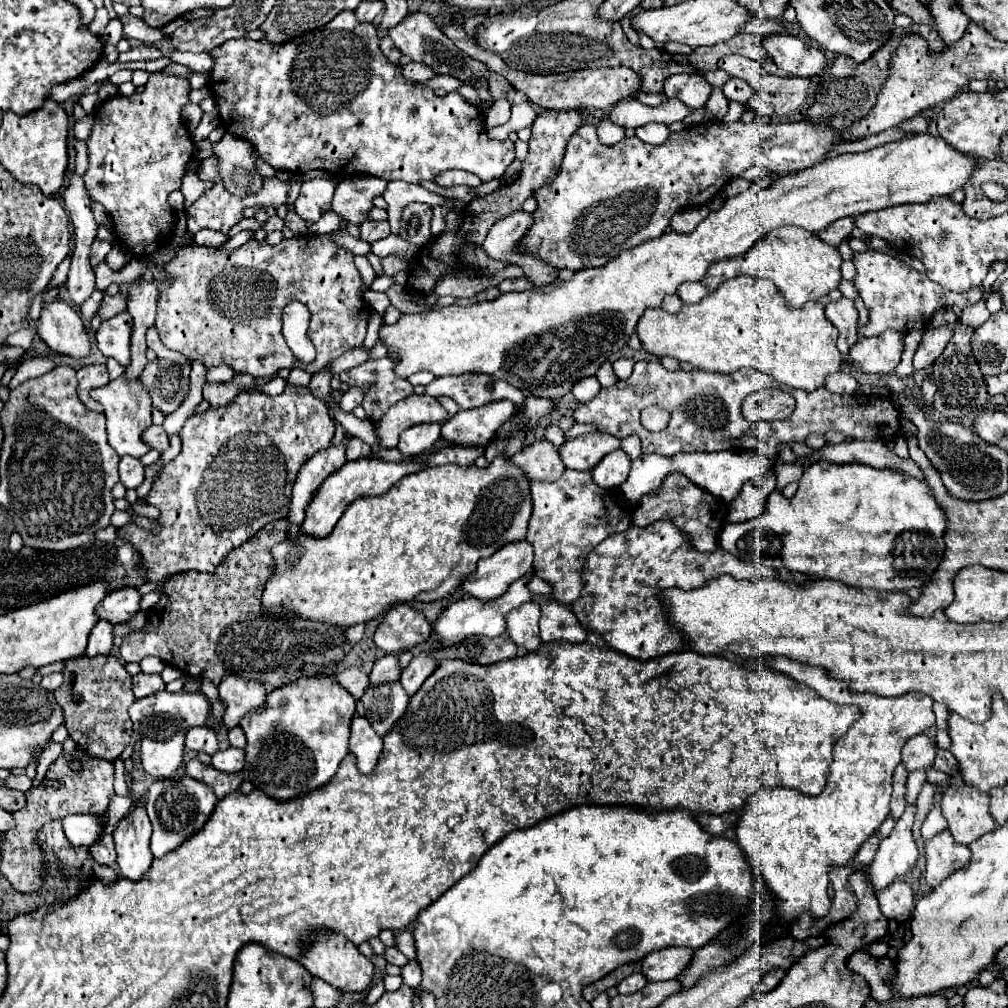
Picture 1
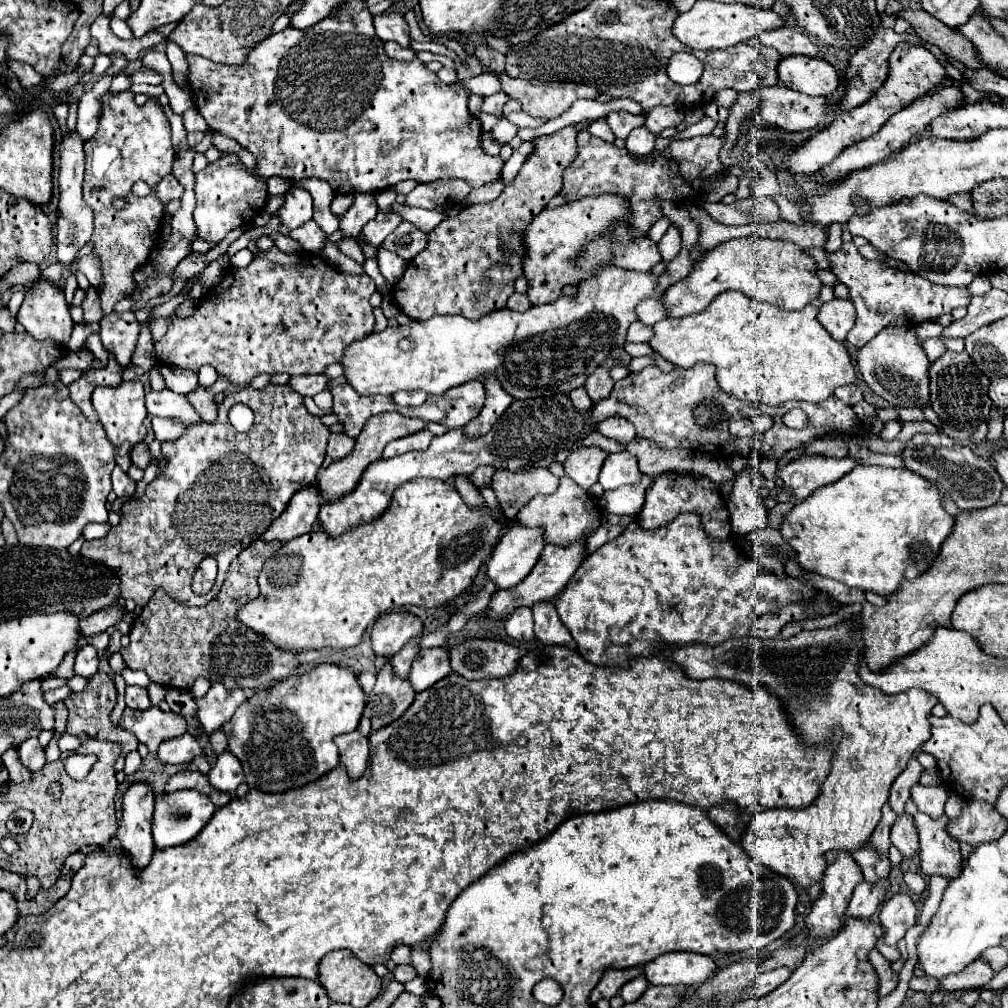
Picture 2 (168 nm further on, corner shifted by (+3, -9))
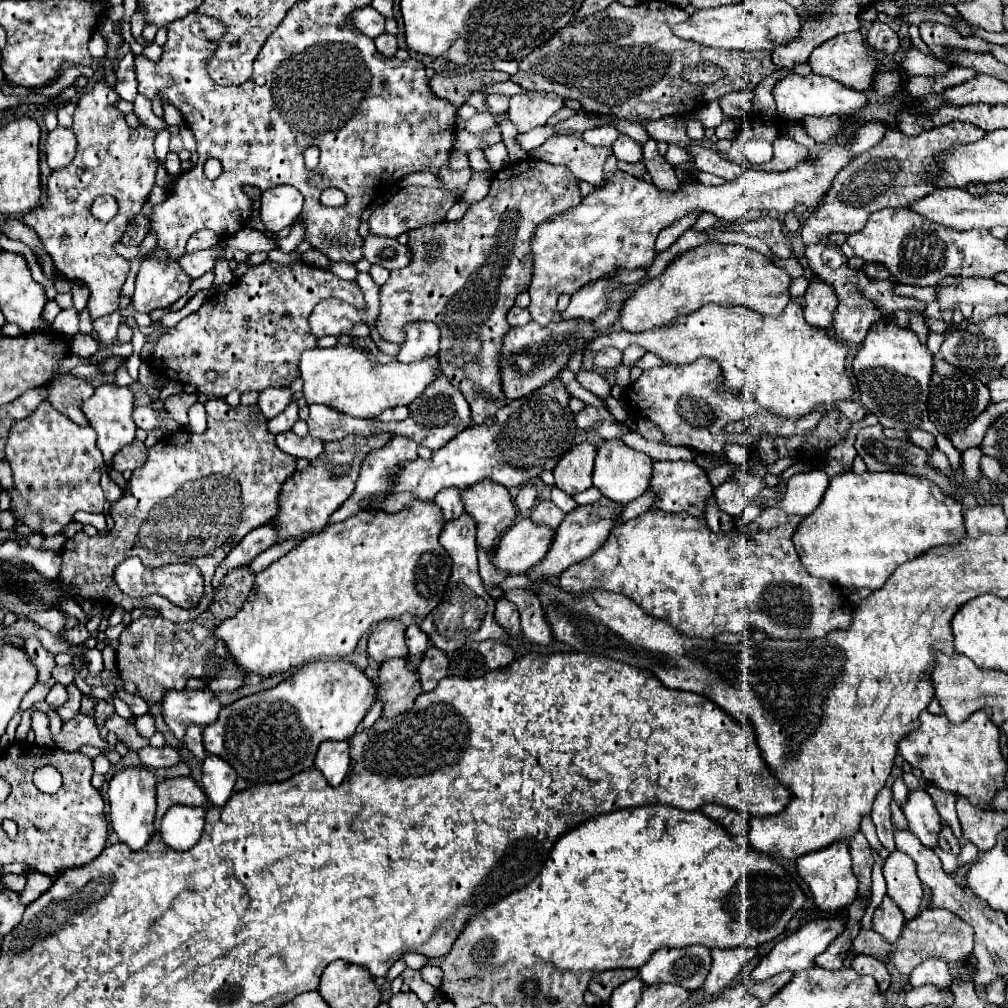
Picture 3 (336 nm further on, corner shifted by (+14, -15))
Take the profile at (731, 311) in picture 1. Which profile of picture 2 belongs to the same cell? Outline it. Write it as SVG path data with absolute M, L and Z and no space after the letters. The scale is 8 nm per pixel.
M727 291L727 293L721 293L719 297L715 297L715 301L709 305L709 309L705 309L703 313L697 313L697 315L687 315L687 317L671 317L671 319L665 319L665 321L659 321L653 325L655 329L655 335L653 339L649 341L651 349L661 355L665 361L673 363L675 367L693 367L697 363L711 363L717 367L717 381L719 381L719 387L727 393L733 393L737 395L739 399L743 401L753 401L753 403L765 403L769 407L781 407L783 403L787 401L811 401L811 403L819 403L823 399L827 399L829 395L833 395L833 389L839 387L839 385L849 385L855 381L855 367L851 363L851 357L845 349L843 343L835 341L825 329L823 325L817 321L817 311L819 307L815 305L807 305L803 307L801 311L787 311L787 309L781 309L781 307L775 307L775 305L769 305L769 303L763 303L763 301L755 301L751 297L747 297L745 293L739 293L739 291Z

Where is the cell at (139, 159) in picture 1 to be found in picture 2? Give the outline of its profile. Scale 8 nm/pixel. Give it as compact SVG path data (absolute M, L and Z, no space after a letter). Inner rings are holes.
M123 91L119 95L105 95L99 117L97 133L85 141L85 167L83 194L85 203L95 213L95 243L93 253L101 257L105 289L100 289L101 308L105 315L113 313L113 305L127 297L135 289L133 271L149 261L149 253L157 243L163 221L163 203L153 193L139 197L133 193L135 181L145 181L151 189L171 173L175 151L171 145L171 127L157 97L139 107L133 101L133 93ZM115 197L125 199L123 209L115 209Z

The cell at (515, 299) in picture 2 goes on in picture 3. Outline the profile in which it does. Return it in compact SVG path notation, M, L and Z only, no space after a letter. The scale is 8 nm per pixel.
M512 307L510 313L508 313L508 323L512 327L520 327L520 325L526 325L530 321L530 313L526 309L520 309L520 307Z

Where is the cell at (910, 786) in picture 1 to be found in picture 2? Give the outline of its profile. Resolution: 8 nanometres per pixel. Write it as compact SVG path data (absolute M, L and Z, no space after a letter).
M903 813L903 817L897 817L893 829L891 829L891 843L901 851L905 857L913 857L919 851L919 841L915 833L915 821L911 815Z

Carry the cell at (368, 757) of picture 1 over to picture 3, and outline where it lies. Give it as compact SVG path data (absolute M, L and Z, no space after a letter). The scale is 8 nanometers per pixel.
M324 741L316 753L314 767L324 773L330 785L340 785L350 765L348 741Z

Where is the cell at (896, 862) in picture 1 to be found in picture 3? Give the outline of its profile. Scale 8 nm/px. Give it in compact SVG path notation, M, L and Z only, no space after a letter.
M820 919L820 921L810 921L806 925L802 925L796 933L780 939L772 951L760 961L760 965L748 975L750 981L758 983L758 981L766 981L770 977L774 977L776 973L782 973L782 971L792 971L792 973L798 973L800 969L808 969L814 965L814 957L820 955L822 951L826 951L826 947L844 931L842 927L842 921L840 919Z

